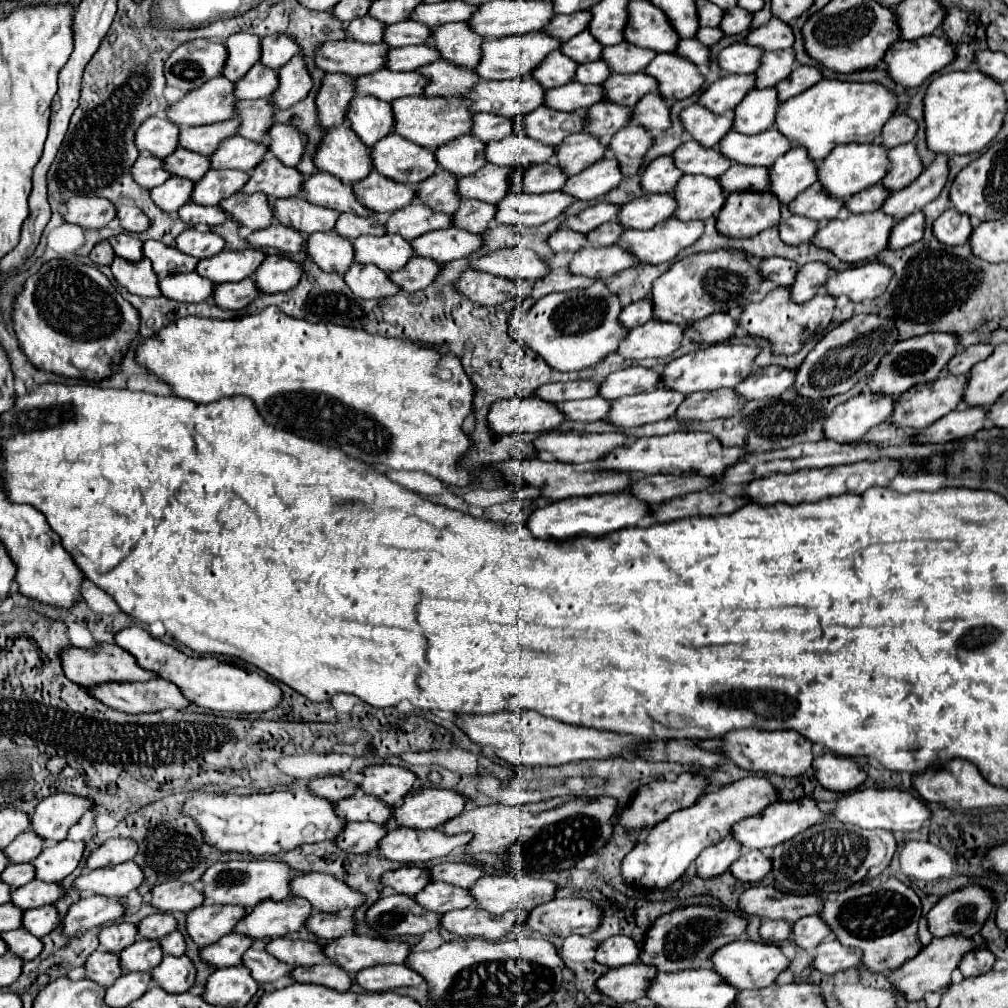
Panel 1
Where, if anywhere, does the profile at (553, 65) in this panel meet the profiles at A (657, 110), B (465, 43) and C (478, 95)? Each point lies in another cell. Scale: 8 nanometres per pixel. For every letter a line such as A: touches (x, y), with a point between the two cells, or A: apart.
A: apart
B: apart
C: touches (538, 81)

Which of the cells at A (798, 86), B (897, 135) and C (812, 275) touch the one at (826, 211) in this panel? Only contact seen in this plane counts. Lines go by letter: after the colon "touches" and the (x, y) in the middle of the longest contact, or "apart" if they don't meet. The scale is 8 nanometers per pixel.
A: apart
B: apart
C: apart

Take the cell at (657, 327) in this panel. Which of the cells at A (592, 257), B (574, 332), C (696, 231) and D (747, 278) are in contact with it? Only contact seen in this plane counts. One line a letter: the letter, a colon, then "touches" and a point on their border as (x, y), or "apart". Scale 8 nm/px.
A: apart
B: touches (622, 340)
C: apart
D: touches (669, 322)

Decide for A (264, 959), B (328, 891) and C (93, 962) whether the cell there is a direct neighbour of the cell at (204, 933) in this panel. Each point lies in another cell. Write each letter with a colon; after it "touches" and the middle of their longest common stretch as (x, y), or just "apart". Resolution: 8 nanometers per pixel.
A: apart
B: apart
C: apart

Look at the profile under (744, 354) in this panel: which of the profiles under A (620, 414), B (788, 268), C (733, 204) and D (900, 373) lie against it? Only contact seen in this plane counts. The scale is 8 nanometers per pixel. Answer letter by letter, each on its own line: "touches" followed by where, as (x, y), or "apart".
A: touches (673, 389)
B: apart
C: apart
D: apart

